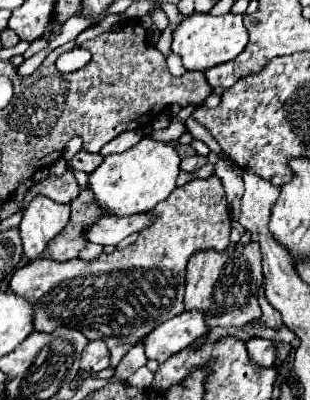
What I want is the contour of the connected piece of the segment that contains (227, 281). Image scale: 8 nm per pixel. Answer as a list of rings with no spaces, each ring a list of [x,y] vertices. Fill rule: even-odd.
[[[257,243],[229,245],[223,253],[199,251],[187,263],[183,299],[185,311],[201,311],[209,325],[217,323],[217,327],[243,327],[245,323],[261,317],[257,303],[257,289],[261,281],[261,253]]]

